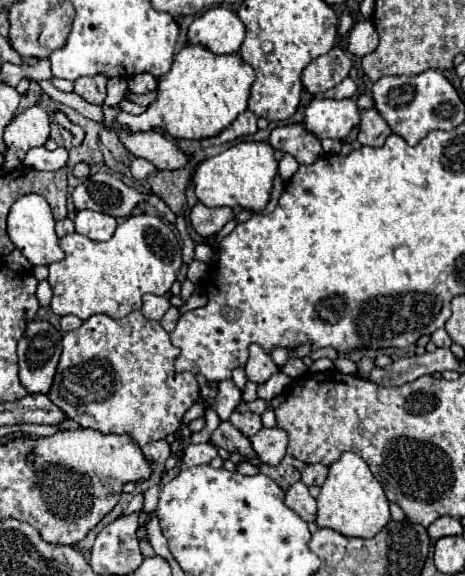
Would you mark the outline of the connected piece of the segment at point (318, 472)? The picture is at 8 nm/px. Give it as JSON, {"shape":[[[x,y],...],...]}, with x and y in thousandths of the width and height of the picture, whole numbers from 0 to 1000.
{"shape":[[[675,804],[675,807],[662,807],[649,818],[649,839],[658,839],[658,842],[692,842],[701,835],[701,825],[705,825],[705,811],[692,807],[692,804]]]}

